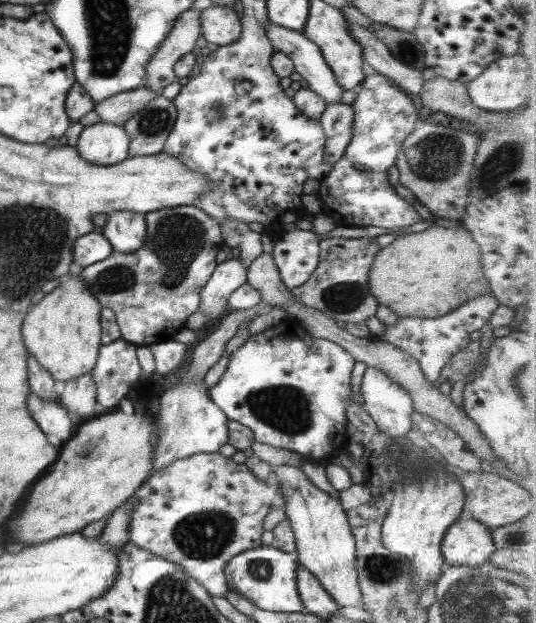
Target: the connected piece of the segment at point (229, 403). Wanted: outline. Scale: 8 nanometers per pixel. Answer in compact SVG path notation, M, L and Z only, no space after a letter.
M284 317L281 322L272 326L263 332L252 334L248 337L247 341L244 342L239 348L234 350L229 355L229 360L223 374L216 380L214 385L207 388L207 399L211 401L228 420L240 422L240 425L248 428L252 432L252 437L258 443L269 445L273 448L280 448L294 452L303 457L304 462L325 463L328 457L333 456L335 450L342 449L346 450L346 408L351 404L350 401L354 400L351 394L352 389L350 388L350 371L352 371L352 365L354 365L355 359L347 352L342 349L339 345L320 339L318 337L312 337L308 335L306 331L297 324L297 321L292 317Z

